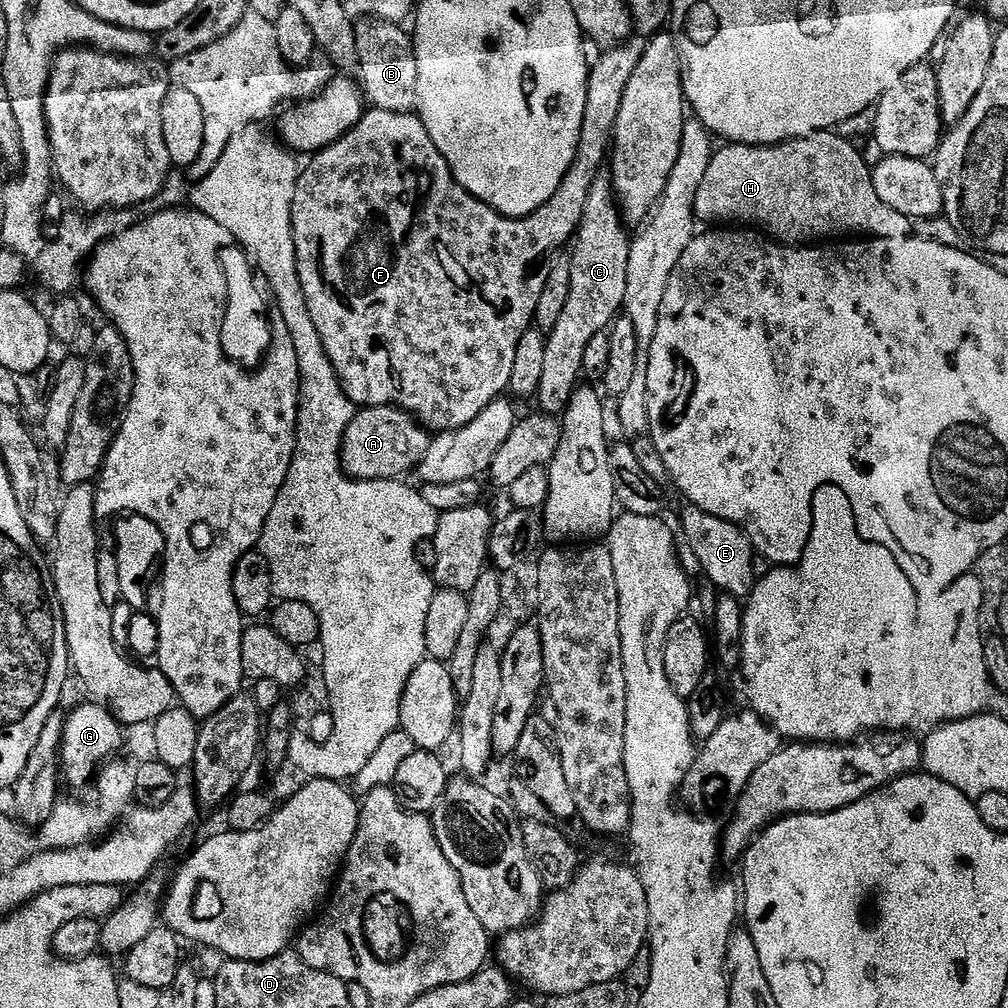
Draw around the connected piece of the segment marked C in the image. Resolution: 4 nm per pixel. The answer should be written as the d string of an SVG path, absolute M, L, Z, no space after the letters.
M611 175L596 176L594 186L590 186L590 198L586 198L584 217L574 237L576 249L570 253L570 298L566 298L566 310L562 310L558 326L550 329L546 336L546 362L542 362L538 389L541 413L560 414L568 407L581 383L580 371L584 368L584 359L587 356L589 359L596 336L621 315L632 249L627 230Z

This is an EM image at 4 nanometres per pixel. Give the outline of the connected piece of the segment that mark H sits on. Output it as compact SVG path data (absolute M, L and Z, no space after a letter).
M829 130L797 139L792 160L788 160L787 143L771 146L725 143L721 152L720 149L713 151L706 178L702 178L702 186L698 186L695 215L701 221L729 220L732 223L729 225L732 226L755 226L785 246L808 246L813 242L832 242L837 238L889 240L911 237L913 221L898 214L898 210L890 210L890 206L886 206L886 202L878 198L870 164L864 161L863 154L850 141L843 140L836 134Z

